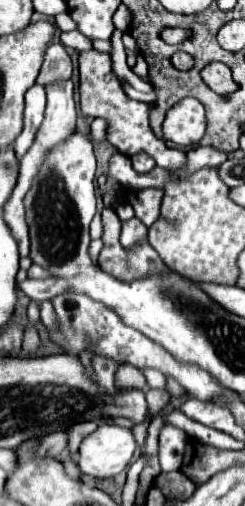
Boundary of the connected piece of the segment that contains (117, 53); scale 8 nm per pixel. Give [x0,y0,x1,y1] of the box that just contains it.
[110,30,158,103]

